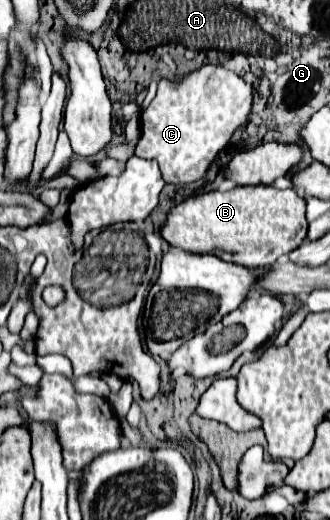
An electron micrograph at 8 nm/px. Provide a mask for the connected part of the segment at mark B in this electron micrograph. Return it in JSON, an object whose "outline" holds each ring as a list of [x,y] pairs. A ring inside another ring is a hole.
{"outline":[[[240,185],[230,191],[210,191],[188,197],[180,205],[172,207],[166,225],[162,227],[162,237],[174,247],[192,253],[212,253],[224,261],[240,263],[250,269],[270,267],[280,255],[294,251],[306,239],[306,235],[306,199],[300,197],[294,189],[276,189],[272,185]]]}

